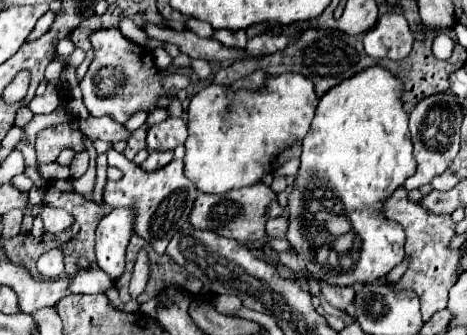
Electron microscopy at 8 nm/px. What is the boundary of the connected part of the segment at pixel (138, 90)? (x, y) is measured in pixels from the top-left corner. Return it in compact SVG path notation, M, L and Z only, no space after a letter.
M104 27L104 29L98 29L90 35L90 43L92 43L92 49L94 49L94 61L90 63L88 71L86 71L86 77L84 77L84 83L80 83L80 89L82 89L82 95L84 95L84 105L86 109L90 111L92 117L102 117L102 115L108 115L112 117L116 123L126 123L136 111L144 109L146 113L150 113L156 105L156 101L166 95L162 91L162 71L156 67L154 63L154 57L150 53L150 49L146 47L140 47L136 43L132 43L130 39L126 39L118 27Z

